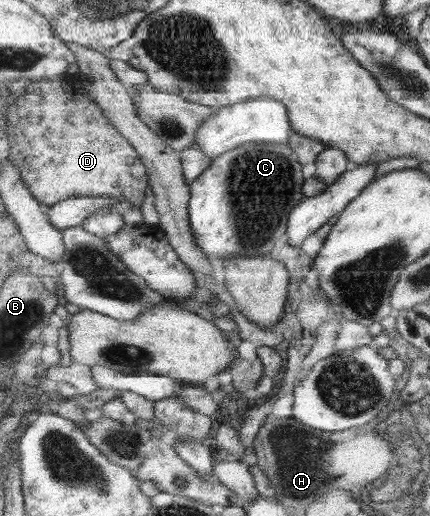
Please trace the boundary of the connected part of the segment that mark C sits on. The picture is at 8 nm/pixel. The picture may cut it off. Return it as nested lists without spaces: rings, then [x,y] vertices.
[[[247,143],[233,151],[215,158],[211,167],[206,169],[190,185],[190,221],[196,243],[207,256],[222,261],[231,256],[265,256],[269,257],[277,241],[288,233],[292,212],[305,198],[303,187],[303,164],[293,148],[287,145],[269,145],[269,143]]]

